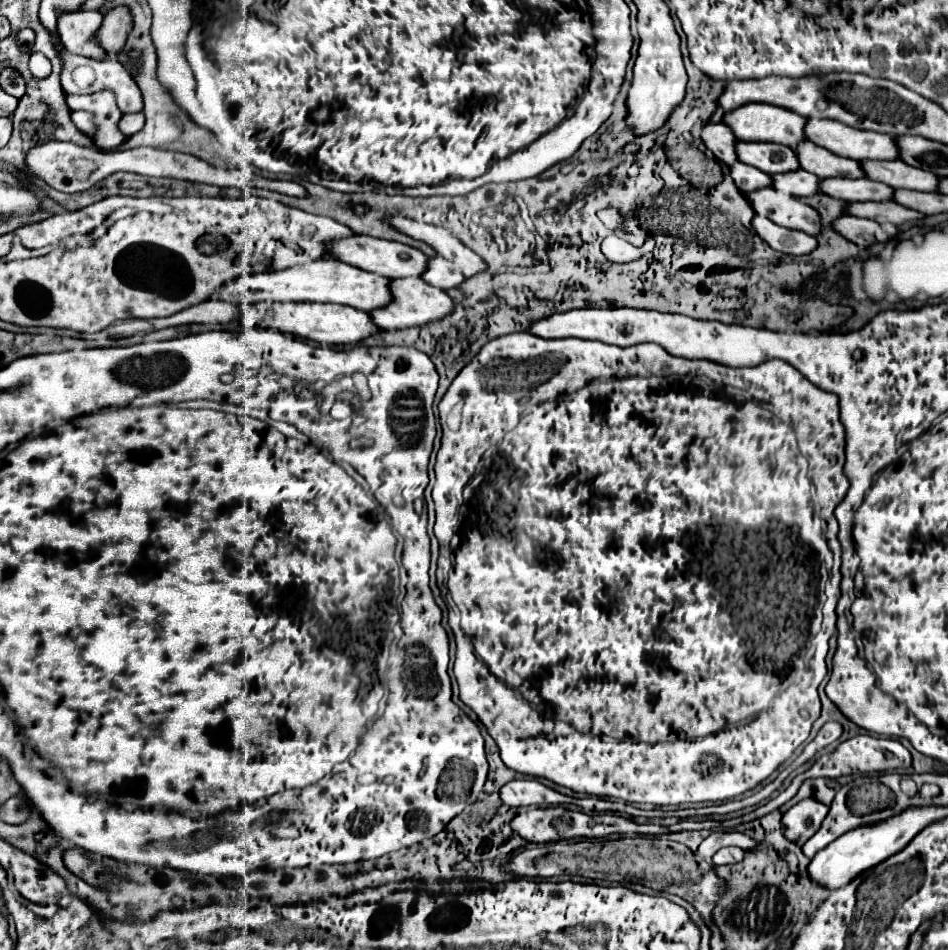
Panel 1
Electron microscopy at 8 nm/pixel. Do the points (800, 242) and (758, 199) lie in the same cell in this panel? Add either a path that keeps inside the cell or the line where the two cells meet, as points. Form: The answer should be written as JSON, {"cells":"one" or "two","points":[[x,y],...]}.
{"cells":"two","points":[[756,215],[767,217],[779,226],[784,226],[791,230],[800,230],[808,235],[818,237]]}

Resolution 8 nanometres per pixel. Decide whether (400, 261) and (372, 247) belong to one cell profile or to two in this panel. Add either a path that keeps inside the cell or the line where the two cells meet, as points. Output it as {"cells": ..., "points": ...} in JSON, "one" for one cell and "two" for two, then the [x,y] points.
{"cells":"one","points":[[384,254]]}

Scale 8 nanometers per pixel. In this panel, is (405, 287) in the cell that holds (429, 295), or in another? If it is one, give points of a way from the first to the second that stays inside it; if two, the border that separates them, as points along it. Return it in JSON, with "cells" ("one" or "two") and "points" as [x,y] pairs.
{"cells":"one","points":[[417,296]]}

